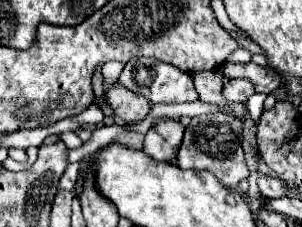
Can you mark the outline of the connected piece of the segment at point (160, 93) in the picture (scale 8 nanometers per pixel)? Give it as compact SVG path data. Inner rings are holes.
M136 57L128 61L116 83L144 95L152 105L192 103L198 99L188 73L152 57Z

